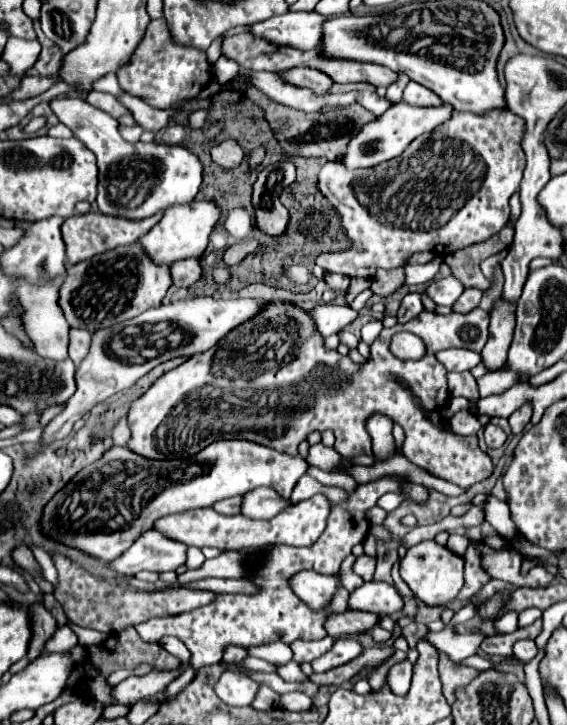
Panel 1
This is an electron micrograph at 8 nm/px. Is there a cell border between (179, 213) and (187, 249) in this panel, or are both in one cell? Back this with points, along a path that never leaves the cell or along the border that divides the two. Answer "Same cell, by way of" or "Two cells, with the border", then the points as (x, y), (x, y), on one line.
Same cell, by way of (186, 232)

